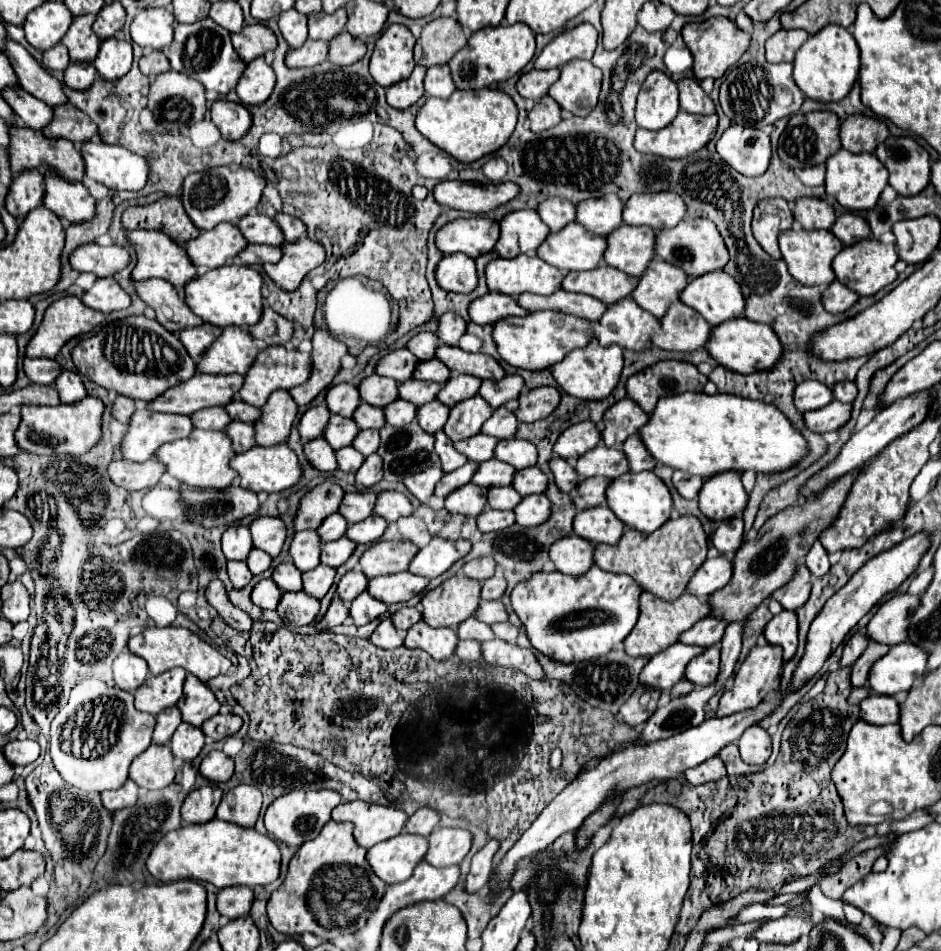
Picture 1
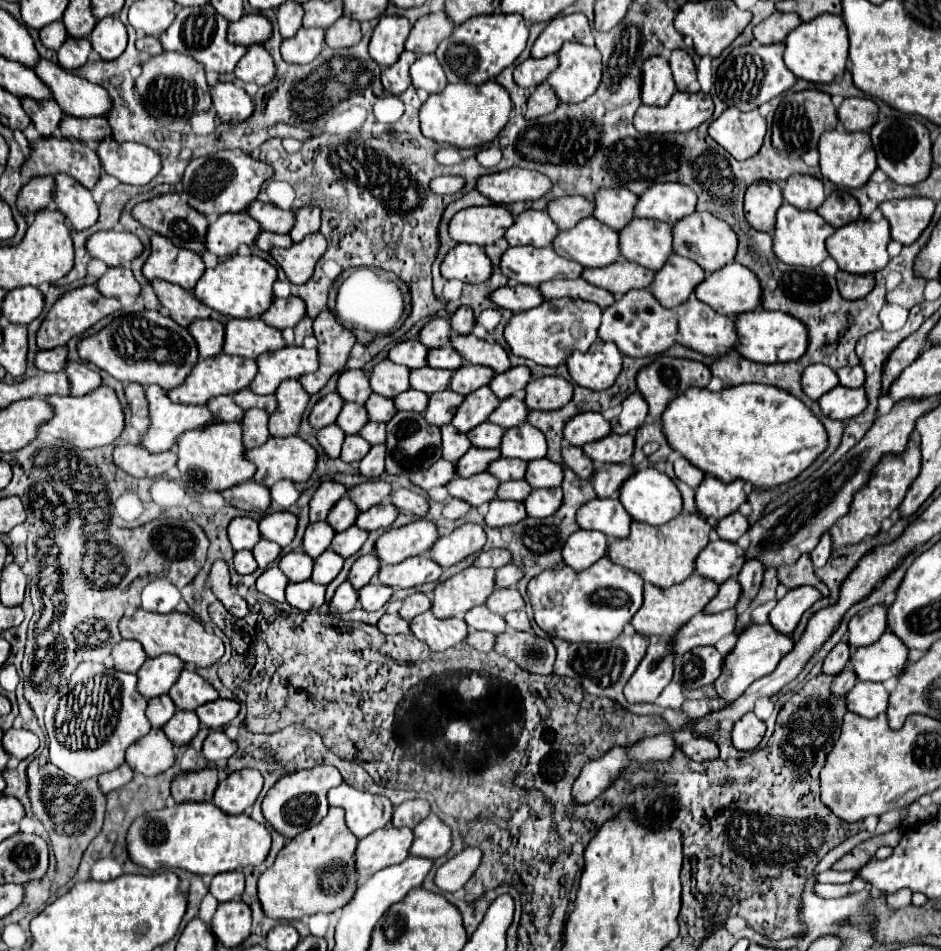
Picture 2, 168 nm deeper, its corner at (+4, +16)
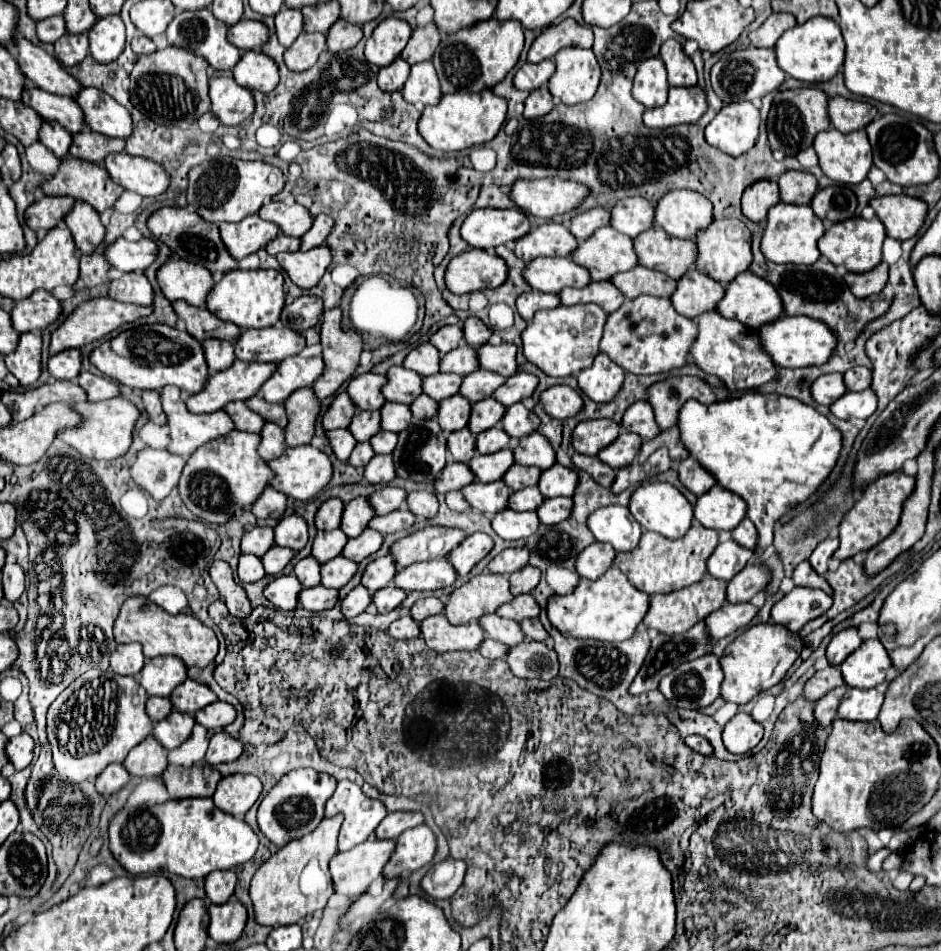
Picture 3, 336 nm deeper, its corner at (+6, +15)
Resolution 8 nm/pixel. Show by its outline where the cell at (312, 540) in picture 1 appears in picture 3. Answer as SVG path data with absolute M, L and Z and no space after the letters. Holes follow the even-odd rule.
M334 529L330 533L318 531L318 535L314 539L314 545L312 545L312 555L324 565L326 561L342 555L342 549L344 549L346 541L348 541L348 537L340 529Z

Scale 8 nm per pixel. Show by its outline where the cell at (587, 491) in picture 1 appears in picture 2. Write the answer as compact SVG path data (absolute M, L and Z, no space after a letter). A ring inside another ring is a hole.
M602 464L596 468L596 472L592 474L592 486L596 496L600 498L616 498L618 496L618 488L622 486L622 482L632 476L634 466L628 464Z

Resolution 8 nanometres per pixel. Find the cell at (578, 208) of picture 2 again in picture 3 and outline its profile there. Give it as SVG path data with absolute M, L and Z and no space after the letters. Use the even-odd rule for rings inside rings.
M596 207L596 209L590 209L590 211L578 213L572 219L570 231L582 243L582 241L586 241L586 237L592 237L594 231L598 231L600 227L606 227L606 225L610 225L610 211Z

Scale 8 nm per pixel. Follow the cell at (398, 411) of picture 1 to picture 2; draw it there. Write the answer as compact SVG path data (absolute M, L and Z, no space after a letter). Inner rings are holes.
M408 388L406 392L400 392L392 402L394 402L394 406L396 406L398 410L424 412L424 408L426 408L426 404L428 404L428 394Z

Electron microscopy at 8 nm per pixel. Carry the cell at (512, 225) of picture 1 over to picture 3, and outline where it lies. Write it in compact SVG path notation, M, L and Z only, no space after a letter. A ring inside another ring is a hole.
M546 223L542 227L534 227L532 233L522 237L516 243L516 257L522 261L532 261L536 257L568 257L578 247L578 241L574 235L558 225L558 223Z

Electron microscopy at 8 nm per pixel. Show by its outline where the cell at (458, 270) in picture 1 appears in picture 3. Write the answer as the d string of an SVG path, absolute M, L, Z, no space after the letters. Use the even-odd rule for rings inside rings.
M468 249L456 255L446 269L446 285L456 295L488 287L496 289L506 281L506 277L506 261L482 249Z

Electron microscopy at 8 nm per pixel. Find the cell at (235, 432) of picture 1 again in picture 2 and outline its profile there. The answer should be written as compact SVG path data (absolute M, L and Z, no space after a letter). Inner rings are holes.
M252 408L244 412L244 420L240 420L244 428L244 446L254 448L268 440L268 412L260 408Z

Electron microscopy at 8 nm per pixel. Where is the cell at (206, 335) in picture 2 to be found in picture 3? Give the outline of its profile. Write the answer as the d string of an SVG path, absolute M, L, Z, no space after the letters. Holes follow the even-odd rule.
M210 339L210 341L204 341L202 347L204 347L204 353L206 353L210 373L220 373L222 369L228 369L236 361L234 345L230 341Z

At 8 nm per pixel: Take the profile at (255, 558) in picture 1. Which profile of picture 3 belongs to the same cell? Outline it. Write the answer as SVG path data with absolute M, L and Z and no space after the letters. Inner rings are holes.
M274 545L274 547L262 557L262 563L264 563L266 573L268 573L268 575L280 575L282 569L290 563L290 559L292 559L294 555L296 555L296 553L294 553L292 549Z

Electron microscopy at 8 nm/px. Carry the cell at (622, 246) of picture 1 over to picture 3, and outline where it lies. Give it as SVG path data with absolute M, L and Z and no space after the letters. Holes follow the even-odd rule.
M658 227L638 235L634 239L634 249L640 265L662 271L672 279L684 277L684 273L694 267L694 261L698 257L696 243L670 237L670 233Z

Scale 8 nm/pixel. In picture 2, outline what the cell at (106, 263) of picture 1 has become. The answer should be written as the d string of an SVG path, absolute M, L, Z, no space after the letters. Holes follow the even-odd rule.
M104 230L88 238L88 254L108 266L132 262L142 252L142 242L126 230Z

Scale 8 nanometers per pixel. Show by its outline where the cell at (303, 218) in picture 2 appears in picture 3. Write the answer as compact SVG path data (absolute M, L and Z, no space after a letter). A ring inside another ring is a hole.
M324 213L316 215L312 229L302 237L302 247L300 249L302 251L310 251L314 247L324 245L326 239L328 239L328 235L332 233L332 227L334 227L334 221L328 215L324 215Z

